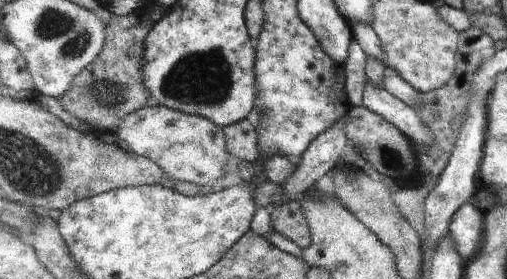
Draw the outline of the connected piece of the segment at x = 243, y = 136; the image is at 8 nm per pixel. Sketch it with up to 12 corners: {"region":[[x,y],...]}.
{"region":[[249,117],[225,126],[226,148],[241,160],[259,154],[258,133]]}

